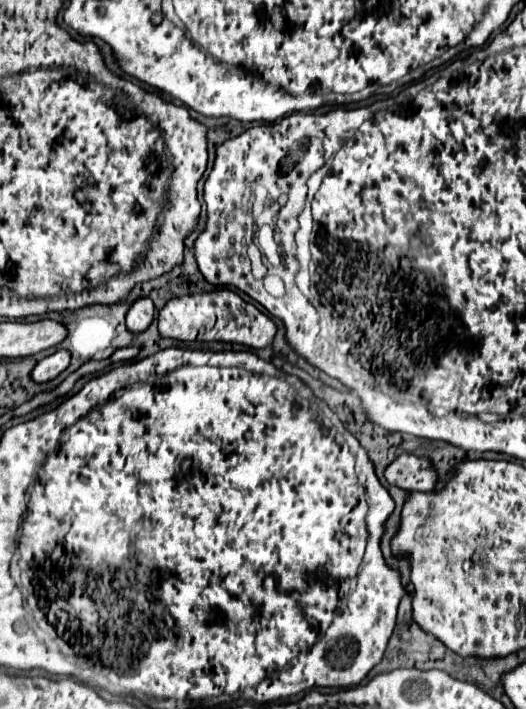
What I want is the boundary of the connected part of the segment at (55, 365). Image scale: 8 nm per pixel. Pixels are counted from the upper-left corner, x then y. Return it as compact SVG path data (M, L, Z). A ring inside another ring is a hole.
M58 349L50 357L38 361L38 365L32 369L32 379L38 383L46 383L56 375L60 375L68 367L68 363L70 363L70 353L66 349Z

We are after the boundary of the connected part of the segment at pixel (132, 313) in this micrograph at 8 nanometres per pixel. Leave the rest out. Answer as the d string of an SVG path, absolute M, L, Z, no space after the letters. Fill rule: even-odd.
M142 297L142 299L134 301L132 307L128 309L126 325L128 325L130 331L138 333L138 331L144 331L150 325L152 317L154 317L154 303L152 303L152 299Z

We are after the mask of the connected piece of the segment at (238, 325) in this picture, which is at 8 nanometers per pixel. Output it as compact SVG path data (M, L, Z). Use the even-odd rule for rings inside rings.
M216 289L210 293L190 293L170 299L158 313L158 329L162 337L178 341L230 341L254 349L270 347L276 337L276 323L264 315L256 305L246 303L230 289Z

